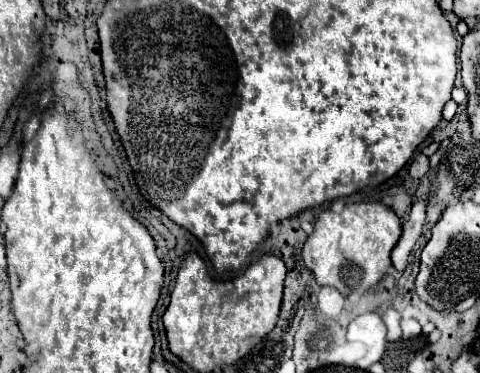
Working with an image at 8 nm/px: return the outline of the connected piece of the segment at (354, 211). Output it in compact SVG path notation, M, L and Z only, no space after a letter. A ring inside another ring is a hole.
M378 201L346 204L340 213L329 209L318 215L314 231L304 243L302 259L320 285L332 285L342 295L352 291L364 293L392 267L390 253L400 235L402 223L390 207Z

